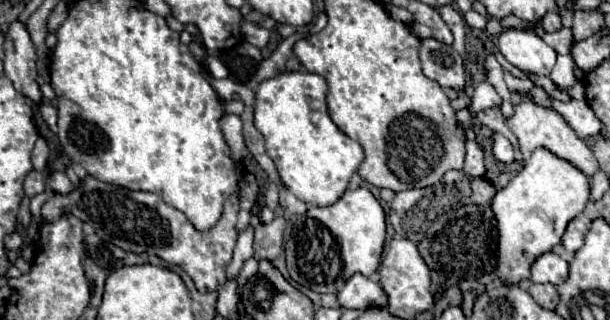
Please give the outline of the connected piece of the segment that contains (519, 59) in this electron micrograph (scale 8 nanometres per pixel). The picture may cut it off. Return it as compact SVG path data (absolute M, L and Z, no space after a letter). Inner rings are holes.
M530 28L502 30L500 48L510 64L532 74L548 76L556 64L556 52Z

